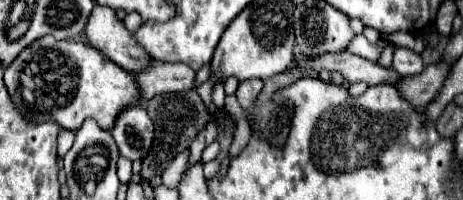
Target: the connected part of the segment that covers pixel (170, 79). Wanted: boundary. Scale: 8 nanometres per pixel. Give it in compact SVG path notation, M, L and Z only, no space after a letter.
M156 62L146 72L136 74L140 94L144 100L150 100L156 94L194 90L196 74L186 64L164 64Z

